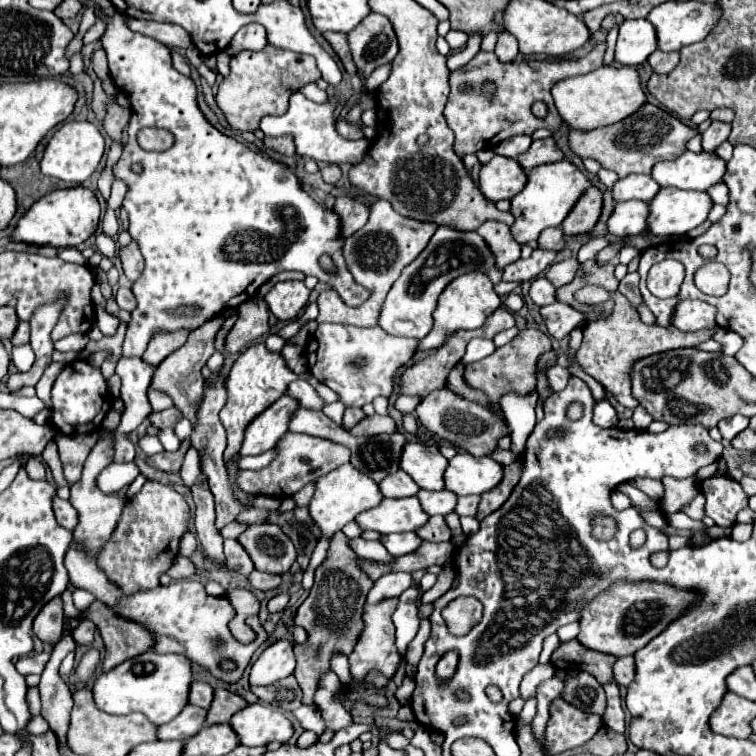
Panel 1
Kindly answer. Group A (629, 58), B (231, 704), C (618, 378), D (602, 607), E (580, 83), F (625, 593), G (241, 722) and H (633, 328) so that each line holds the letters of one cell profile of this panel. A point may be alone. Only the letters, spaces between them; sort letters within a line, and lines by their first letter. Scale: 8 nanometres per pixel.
A
B
C H
D F
E
G

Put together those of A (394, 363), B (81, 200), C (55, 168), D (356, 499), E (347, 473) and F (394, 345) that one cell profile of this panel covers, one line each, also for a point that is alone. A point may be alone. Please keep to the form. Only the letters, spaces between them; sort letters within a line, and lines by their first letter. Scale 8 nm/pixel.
A F
B
C
D E

